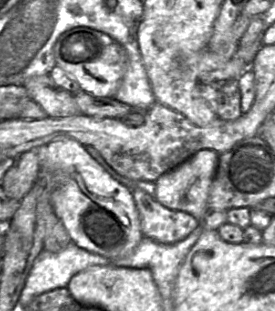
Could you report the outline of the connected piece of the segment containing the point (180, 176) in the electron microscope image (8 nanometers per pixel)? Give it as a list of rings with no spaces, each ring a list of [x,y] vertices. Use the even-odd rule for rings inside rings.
[[[203,149],[175,168],[162,174],[156,181],[155,199],[163,206],[172,210],[179,210],[193,215],[202,221],[209,213],[209,190],[217,170],[219,153],[214,150]]]

